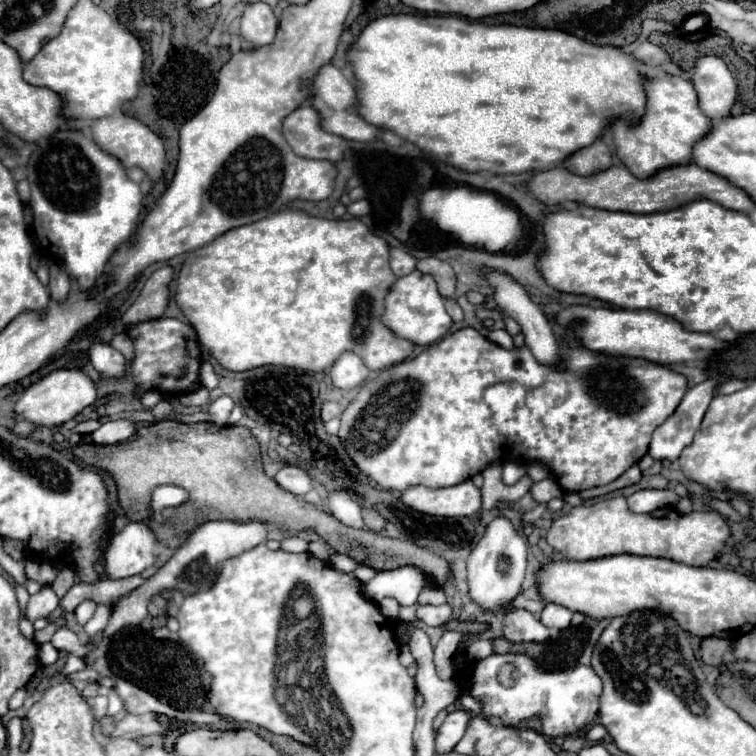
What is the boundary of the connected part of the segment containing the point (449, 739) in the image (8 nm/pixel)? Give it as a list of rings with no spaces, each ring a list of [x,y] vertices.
[[[455,710],[451,712],[445,722],[441,724],[441,728],[435,734],[435,752],[437,754],[445,754],[451,752],[453,746],[459,742],[459,738],[463,736],[467,724],[469,724],[471,716],[465,710]]]

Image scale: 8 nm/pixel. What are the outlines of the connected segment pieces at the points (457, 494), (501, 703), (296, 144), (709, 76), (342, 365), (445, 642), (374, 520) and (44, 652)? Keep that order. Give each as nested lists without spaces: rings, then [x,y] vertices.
[[[471,480],[449,488],[409,486],[409,490],[401,492],[399,500],[417,512],[445,518],[471,516],[481,510],[481,492]]]
[[[491,654],[479,662],[475,662],[467,694],[481,702],[481,716],[489,722],[511,726],[511,728],[527,728],[525,720],[537,718],[541,722],[541,734],[547,738],[569,736],[583,732],[587,726],[593,724],[599,710],[599,696],[601,696],[601,678],[593,672],[591,666],[575,666],[567,670],[553,670],[547,672],[539,668],[539,662],[527,654]]]
[[[311,106],[293,110],[283,120],[281,134],[297,156],[323,158],[331,162],[343,158],[343,140],[319,126],[319,114]]]
[[[701,56],[691,70],[691,82],[697,90],[699,106],[705,116],[711,120],[729,116],[737,98],[737,84],[721,58]]]
[[[345,352],[331,366],[329,376],[331,376],[333,386],[337,386],[341,390],[351,390],[351,388],[355,388],[355,386],[359,386],[361,382],[367,380],[369,368],[361,362],[361,358],[357,354]]]
[[[445,630],[435,646],[435,668],[439,678],[453,678],[453,654],[461,642],[461,632]]]
[[[361,508],[361,512],[363,512],[363,520],[365,520],[365,524],[367,524],[369,530],[373,530],[373,532],[381,532],[381,530],[385,528],[387,520],[385,520],[381,514],[377,514],[377,510]]]
[[[41,644],[39,646],[39,660],[43,666],[47,664],[53,664],[57,660],[57,650],[53,644]]]

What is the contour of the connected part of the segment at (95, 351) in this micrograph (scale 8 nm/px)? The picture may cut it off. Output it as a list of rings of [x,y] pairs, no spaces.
[[[93,340],[89,350],[87,350],[89,362],[93,364],[93,368],[103,374],[103,376],[115,376],[121,378],[125,372],[125,358],[121,352],[117,352],[115,348],[111,348],[105,342]]]

